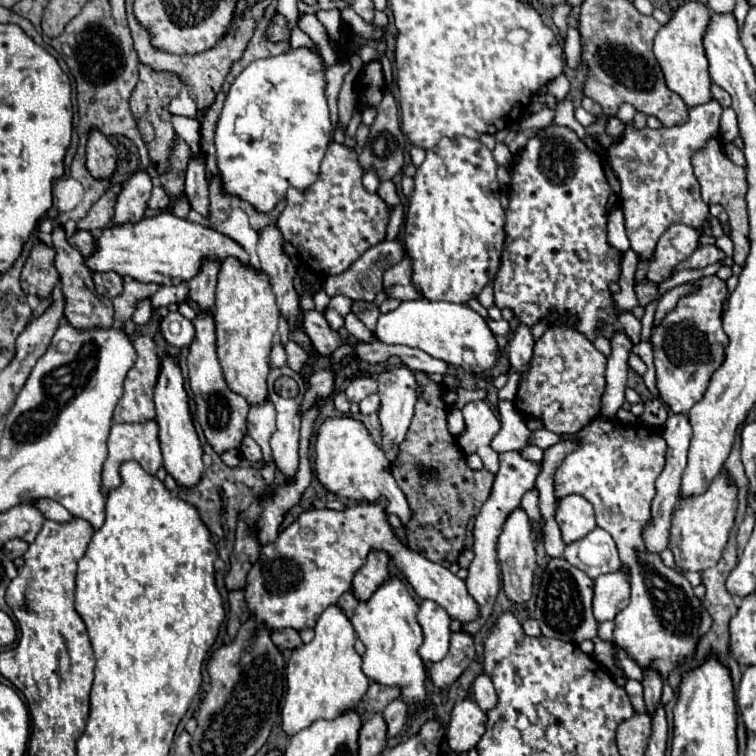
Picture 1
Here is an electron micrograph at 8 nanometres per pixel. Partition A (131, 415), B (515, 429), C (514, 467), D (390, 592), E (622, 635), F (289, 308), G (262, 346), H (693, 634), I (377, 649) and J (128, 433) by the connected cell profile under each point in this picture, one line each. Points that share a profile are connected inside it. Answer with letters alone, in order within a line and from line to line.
A
B
C
D I
E H
F
G
J

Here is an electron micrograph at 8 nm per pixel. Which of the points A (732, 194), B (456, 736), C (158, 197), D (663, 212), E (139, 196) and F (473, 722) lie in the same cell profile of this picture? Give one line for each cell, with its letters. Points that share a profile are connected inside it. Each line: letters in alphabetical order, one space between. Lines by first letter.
A
B F
C
D
E

